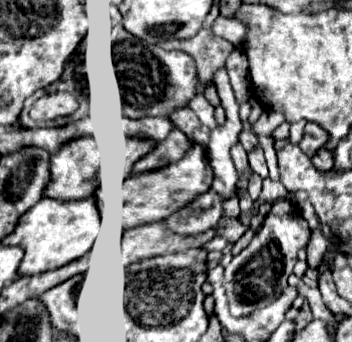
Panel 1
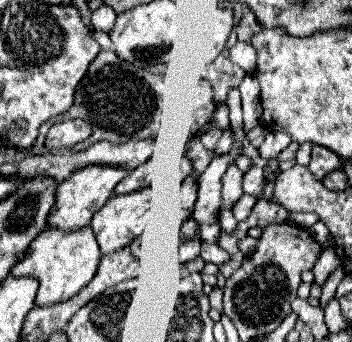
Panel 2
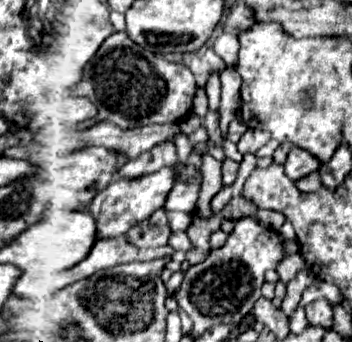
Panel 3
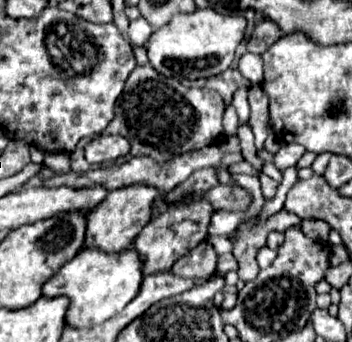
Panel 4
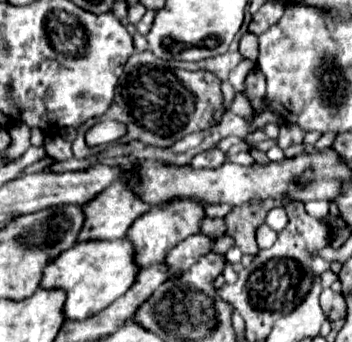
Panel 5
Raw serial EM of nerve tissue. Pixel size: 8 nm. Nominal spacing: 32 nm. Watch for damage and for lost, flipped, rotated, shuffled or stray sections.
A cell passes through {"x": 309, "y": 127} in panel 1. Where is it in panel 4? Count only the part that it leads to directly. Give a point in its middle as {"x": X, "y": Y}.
{"x": 341, "y": 170}

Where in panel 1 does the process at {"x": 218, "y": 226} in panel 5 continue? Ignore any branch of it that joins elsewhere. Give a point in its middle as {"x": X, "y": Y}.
{"x": 231, "y": 209}

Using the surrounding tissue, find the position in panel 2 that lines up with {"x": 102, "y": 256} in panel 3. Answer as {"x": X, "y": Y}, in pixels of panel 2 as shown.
{"x": 107, "y": 273}

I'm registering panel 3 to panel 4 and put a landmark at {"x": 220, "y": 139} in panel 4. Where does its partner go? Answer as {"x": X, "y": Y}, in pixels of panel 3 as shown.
{"x": 187, "y": 115}

